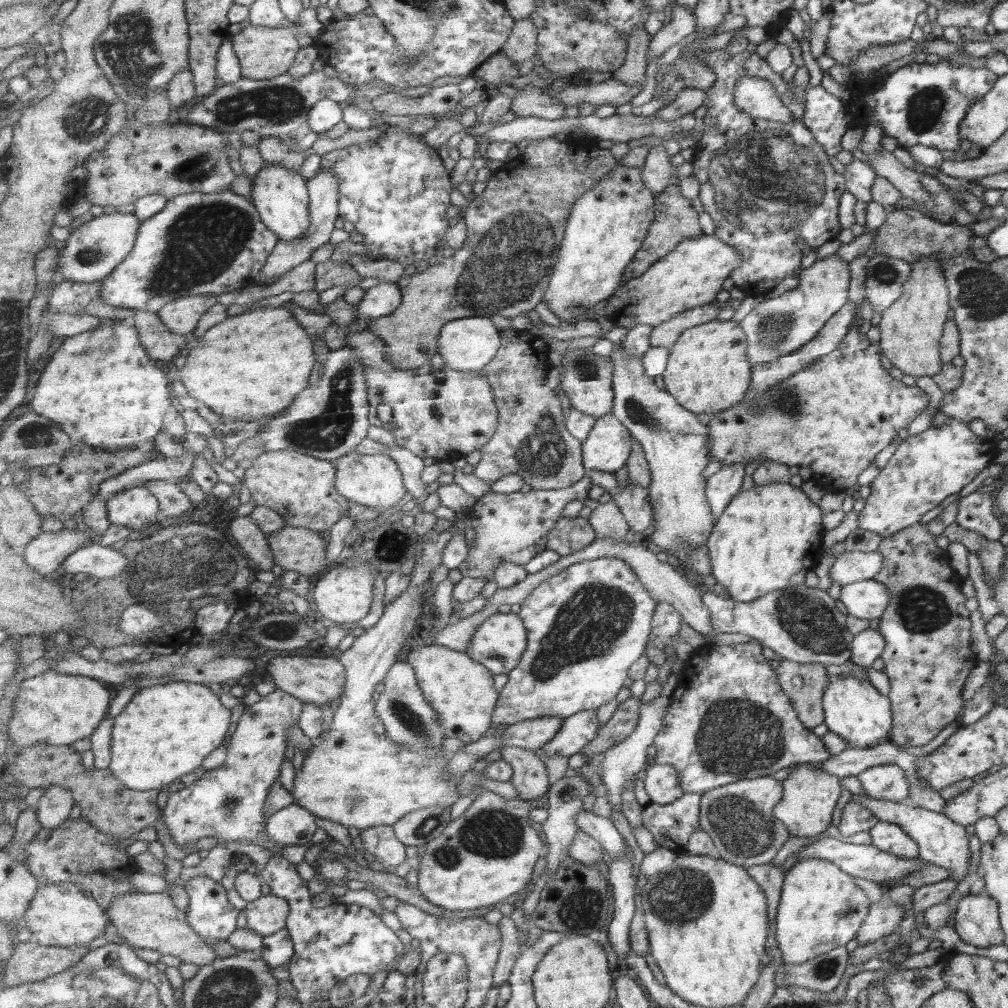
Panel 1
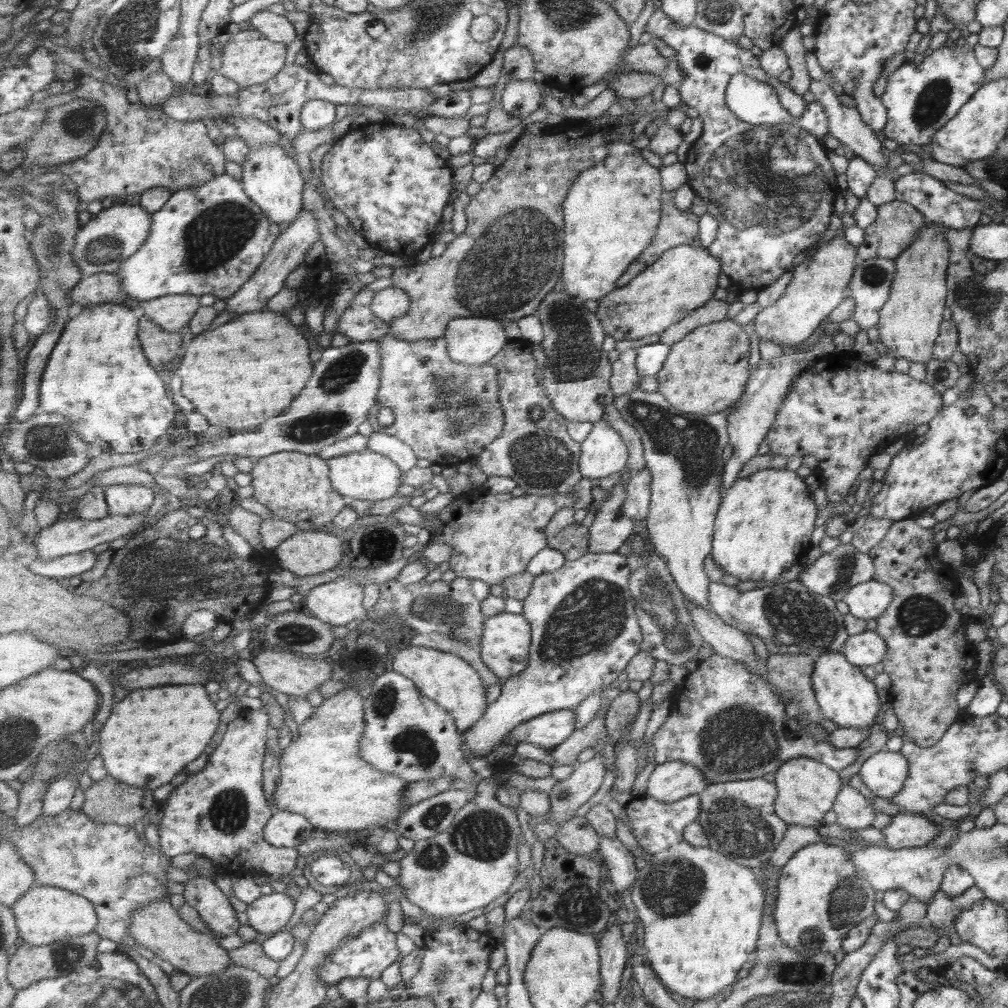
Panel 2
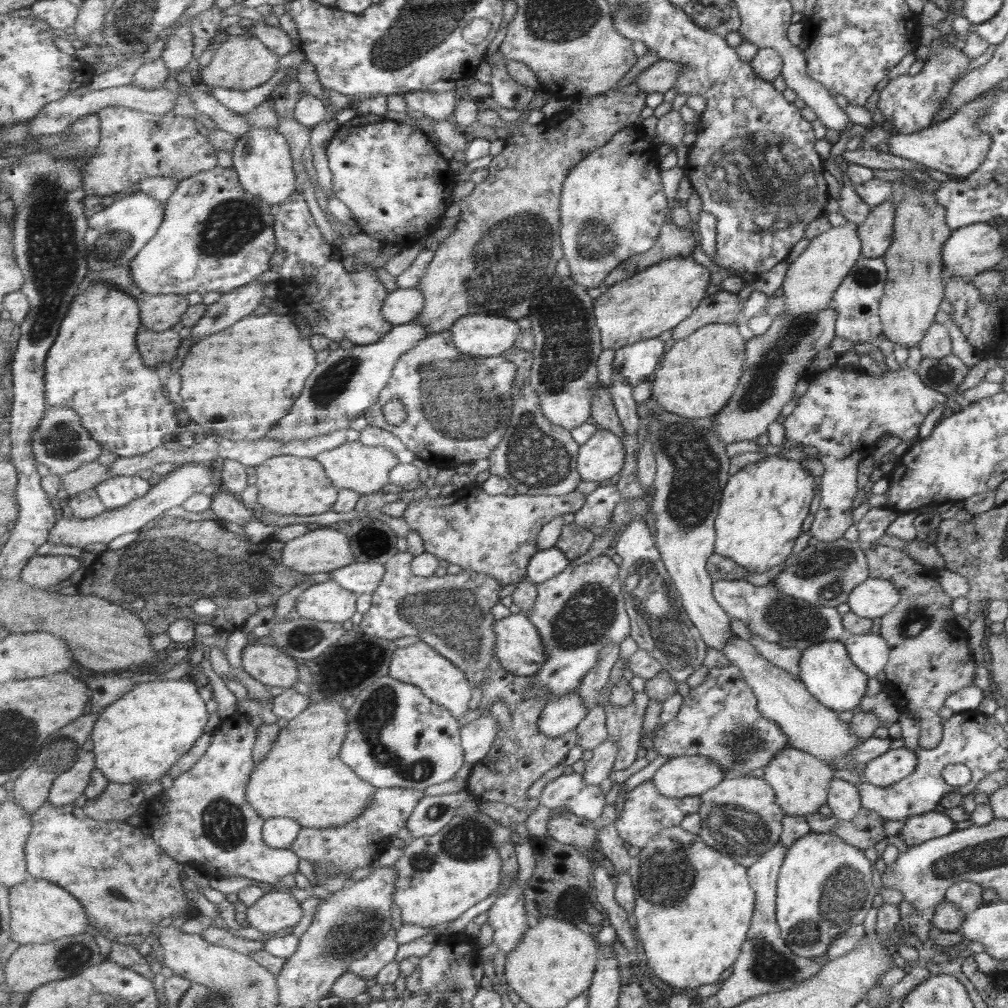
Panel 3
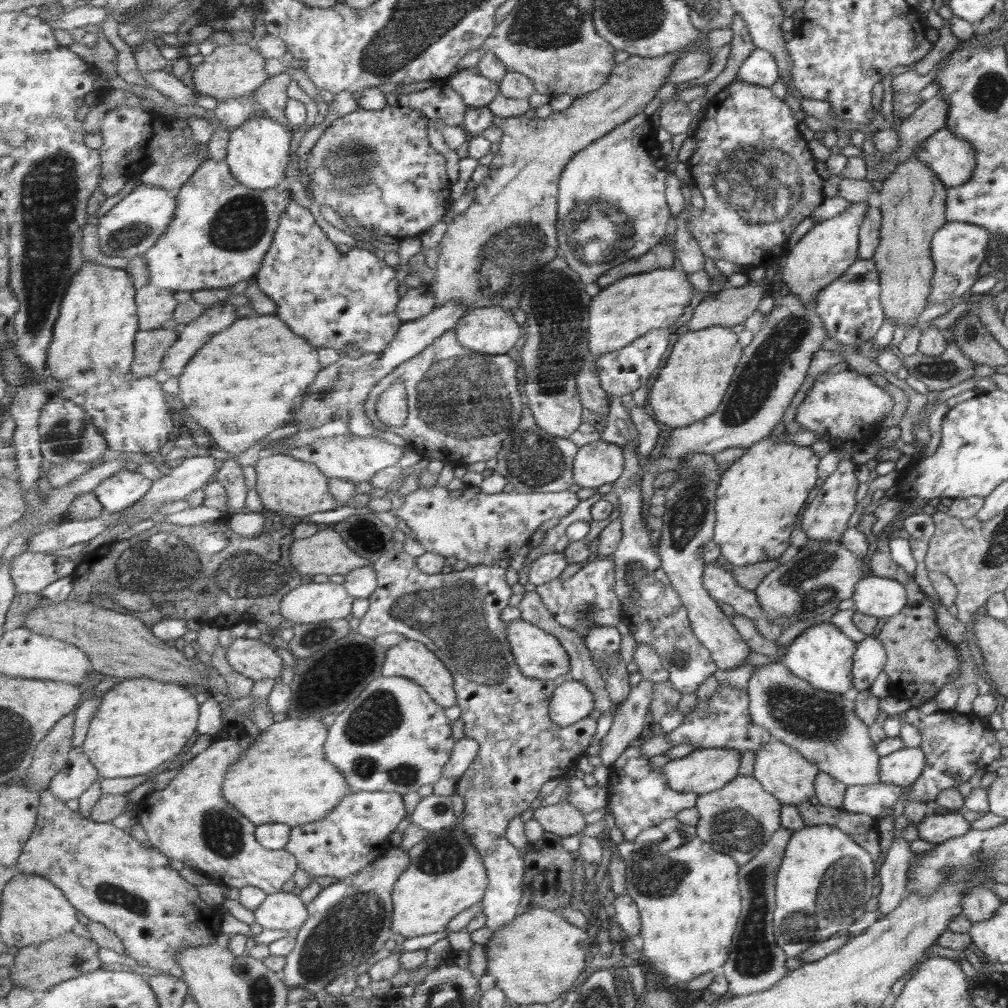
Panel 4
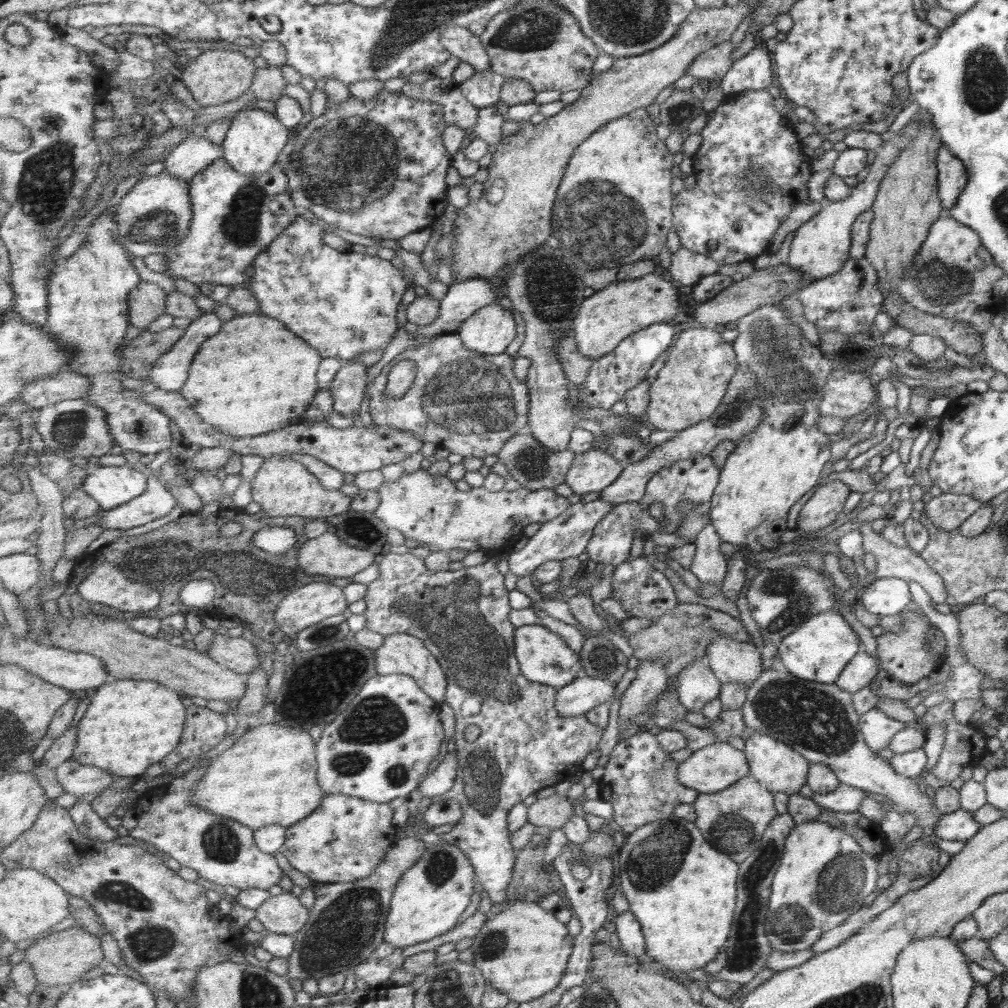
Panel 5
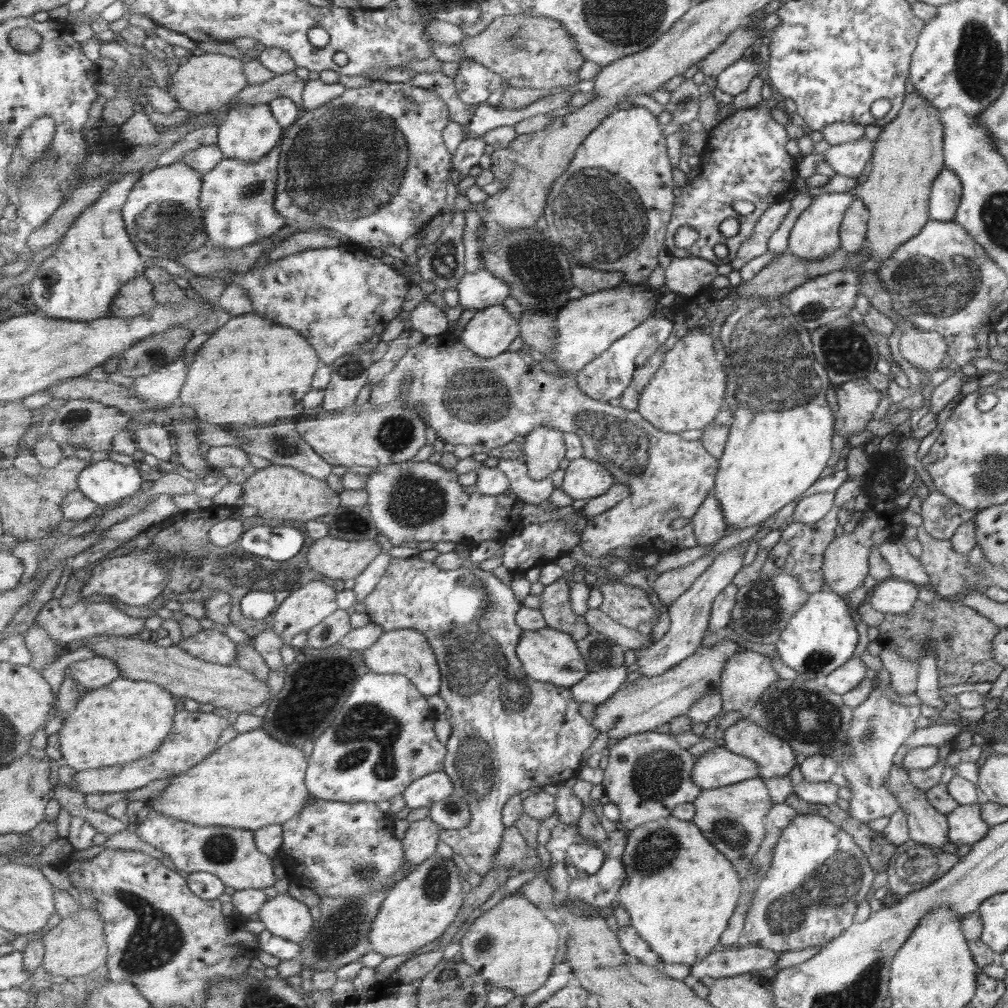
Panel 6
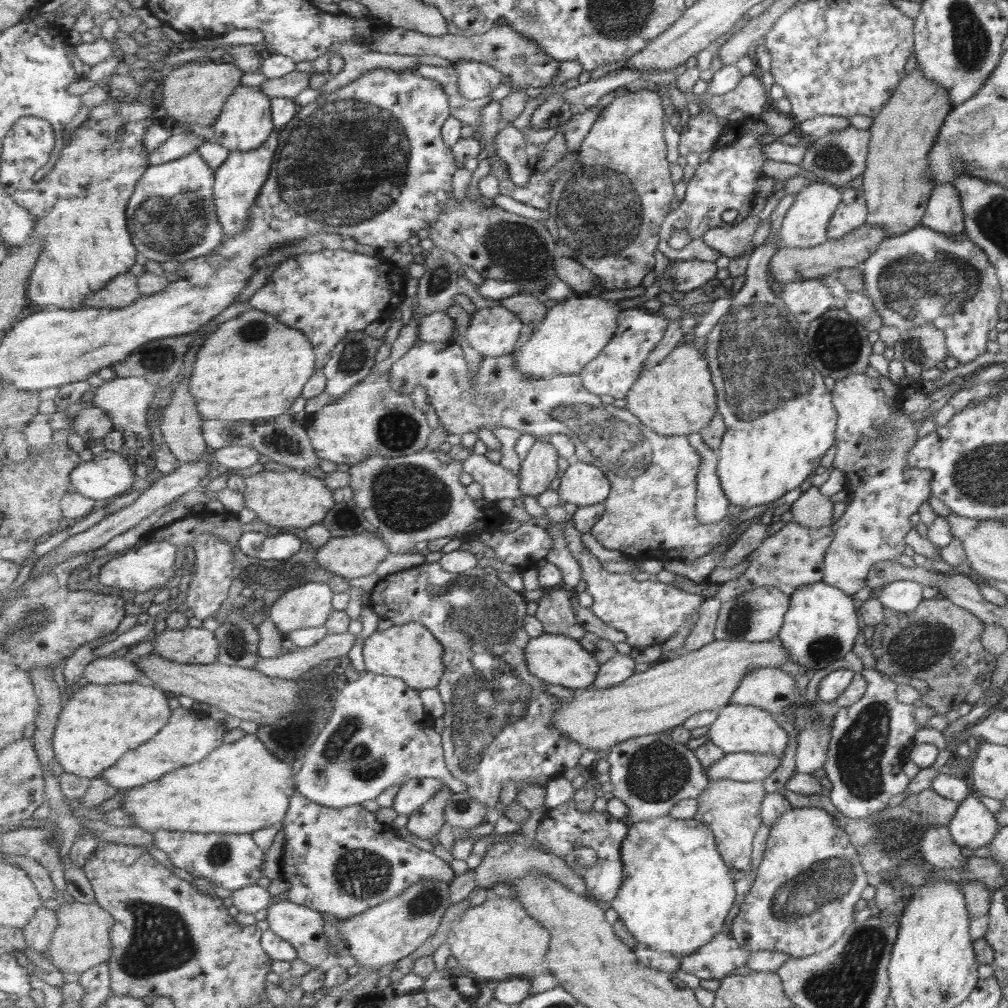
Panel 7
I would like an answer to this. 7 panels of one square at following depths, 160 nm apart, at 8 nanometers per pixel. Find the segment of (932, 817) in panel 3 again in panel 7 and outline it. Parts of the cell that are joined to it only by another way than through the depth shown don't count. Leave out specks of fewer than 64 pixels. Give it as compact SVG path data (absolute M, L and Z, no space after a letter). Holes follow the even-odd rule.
M973 792L957 804L946 827L952 841L966 853L981 846L987 847L999 829L994 814L986 810Z

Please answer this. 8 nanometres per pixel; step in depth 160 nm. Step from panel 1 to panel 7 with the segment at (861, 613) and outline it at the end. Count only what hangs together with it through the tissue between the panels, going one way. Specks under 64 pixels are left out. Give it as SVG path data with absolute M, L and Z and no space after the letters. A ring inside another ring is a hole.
M895 580L882 587L874 597L883 608L911 612L921 602L922 586L911 580Z

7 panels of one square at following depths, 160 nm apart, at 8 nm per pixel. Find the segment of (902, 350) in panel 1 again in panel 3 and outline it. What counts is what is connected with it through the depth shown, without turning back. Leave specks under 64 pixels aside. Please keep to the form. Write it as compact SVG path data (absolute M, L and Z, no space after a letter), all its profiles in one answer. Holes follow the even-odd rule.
M897 178L890 182L890 187L889 201L894 206L893 226L889 247L881 256L886 278L877 314L880 334L894 344L903 344L908 350L919 344L926 329L934 323L935 313L944 300L941 248L951 230L944 222L944 208L937 204L923 183L916 181L916 189L909 189L901 178Z

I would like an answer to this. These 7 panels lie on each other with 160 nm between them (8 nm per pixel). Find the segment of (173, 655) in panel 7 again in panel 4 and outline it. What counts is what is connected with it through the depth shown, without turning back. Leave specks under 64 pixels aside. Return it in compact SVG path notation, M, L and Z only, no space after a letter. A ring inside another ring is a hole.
M237 637L226 649L229 664L253 680L274 679L283 674L283 658L275 652L278 642L270 645L260 639Z

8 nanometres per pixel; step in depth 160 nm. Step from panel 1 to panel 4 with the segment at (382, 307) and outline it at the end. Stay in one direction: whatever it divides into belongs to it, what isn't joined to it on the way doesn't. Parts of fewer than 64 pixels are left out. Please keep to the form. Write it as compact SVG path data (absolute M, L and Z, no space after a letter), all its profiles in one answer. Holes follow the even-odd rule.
M429 284L420 285L417 288L409 288L401 296L400 304L395 312L404 323L421 319L436 310L435 293Z

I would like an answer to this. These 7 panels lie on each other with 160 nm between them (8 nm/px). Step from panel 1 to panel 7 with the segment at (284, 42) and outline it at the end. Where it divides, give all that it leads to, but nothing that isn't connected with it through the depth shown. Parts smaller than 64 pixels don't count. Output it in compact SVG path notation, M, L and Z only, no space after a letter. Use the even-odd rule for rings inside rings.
M216 60L207 63L191 61L166 69L163 74L163 105L168 116L182 122L185 128L192 124L212 126L223 112L227 99L241 86L243 71L234 63Z

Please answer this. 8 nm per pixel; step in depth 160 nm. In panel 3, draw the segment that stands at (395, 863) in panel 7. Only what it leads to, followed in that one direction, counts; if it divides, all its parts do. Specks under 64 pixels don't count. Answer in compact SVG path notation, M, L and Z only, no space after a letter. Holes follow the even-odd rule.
M379 788L375 792L373 804L369 804L359 819L331 828L303 827L290 850L315 867L320 867L323 876L334 877L358 868L367 868L390 846L391 841L387 838L395 837L401 828L406 827L406 824L397 824L397 820L409 820L415 806L424 798L425 792L417 789Z

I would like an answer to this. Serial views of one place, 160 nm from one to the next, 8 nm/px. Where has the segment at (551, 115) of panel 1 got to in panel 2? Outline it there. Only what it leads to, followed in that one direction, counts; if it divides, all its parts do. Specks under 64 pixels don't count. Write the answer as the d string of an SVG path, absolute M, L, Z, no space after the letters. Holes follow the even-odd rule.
M508 77L508 83L500 96L502 108L511 119L522 119L541 106L541 89L537 82Z

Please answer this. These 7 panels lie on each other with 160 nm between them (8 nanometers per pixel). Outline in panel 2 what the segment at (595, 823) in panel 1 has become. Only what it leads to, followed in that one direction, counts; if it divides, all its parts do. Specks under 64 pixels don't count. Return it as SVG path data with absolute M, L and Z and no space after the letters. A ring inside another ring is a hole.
M601 836L600 853L609 869L610 880L616 887L617 894L632 888L638 875L637 859L625 848L621 840Z

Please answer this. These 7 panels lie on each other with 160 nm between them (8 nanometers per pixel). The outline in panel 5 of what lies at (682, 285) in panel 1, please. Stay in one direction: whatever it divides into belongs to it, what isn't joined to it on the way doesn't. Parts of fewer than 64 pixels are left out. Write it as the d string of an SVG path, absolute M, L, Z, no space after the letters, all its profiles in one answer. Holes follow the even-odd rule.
M652 273L636 280L617 281L609 284L601 292L595 292L589 300L585 300L581 310L577 312L575 324L573 324L574 336L577 339L579 350L589 358L600 359L612 353L624 342L628 336L652 327L657 323L669 323L679 312L679 286L663 273Z

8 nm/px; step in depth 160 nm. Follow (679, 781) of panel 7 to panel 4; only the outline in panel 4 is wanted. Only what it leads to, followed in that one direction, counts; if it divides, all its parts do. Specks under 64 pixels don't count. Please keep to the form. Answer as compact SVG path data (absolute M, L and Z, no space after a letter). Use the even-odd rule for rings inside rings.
M635 746L627 748L609 770L608 805L613 815L610 822L621 830L627 841L633 842L641 831L657 826L664 820L675 818L681 810L696 807L698 804L699 795L675 792L669 788L668 776L663 767L651 766L649 758Z

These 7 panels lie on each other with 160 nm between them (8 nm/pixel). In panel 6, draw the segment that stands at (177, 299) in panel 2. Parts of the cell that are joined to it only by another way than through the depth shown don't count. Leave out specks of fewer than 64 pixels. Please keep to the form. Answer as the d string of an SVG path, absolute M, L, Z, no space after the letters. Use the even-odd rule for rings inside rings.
M141 276L131 280L121 288L113 304L113 316L121 318L135 318L151 312L157 308L156 290L147 278Z

